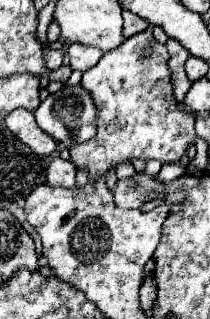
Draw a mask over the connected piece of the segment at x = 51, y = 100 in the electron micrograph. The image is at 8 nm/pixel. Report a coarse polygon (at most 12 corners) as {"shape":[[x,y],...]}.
{"shape":[[62,86],[34,112],[38,126],[72,146],[96,134],[88,90]]}

